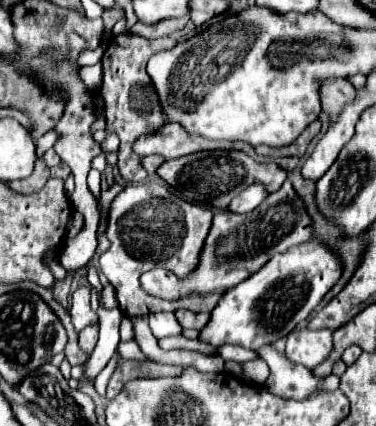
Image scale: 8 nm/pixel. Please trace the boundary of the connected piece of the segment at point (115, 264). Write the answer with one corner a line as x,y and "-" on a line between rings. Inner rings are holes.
144,183
138,187
126,187
114,197
114,201
110,203
110,215
108,215
108,239
112,245
100,257
98,263
108,283
114,287
120,311
126,317
144,317
158,311
178,311
178,309
210,313
218,305
222,293
184,295
182,299
176,299
176,301
162,301
144,293
140,285
140,275
156,267
168,269
180,279
184,279
184,275
194,271
194,267
198,267
198,255
202,253
202,243
206,241
206,235
210,231
212,217
214,213
208,205
188,203
176,197
162,183
-
140,247
144,249
144,253
-
154,249
160,249
162,253
160,261
152,261
150,251

